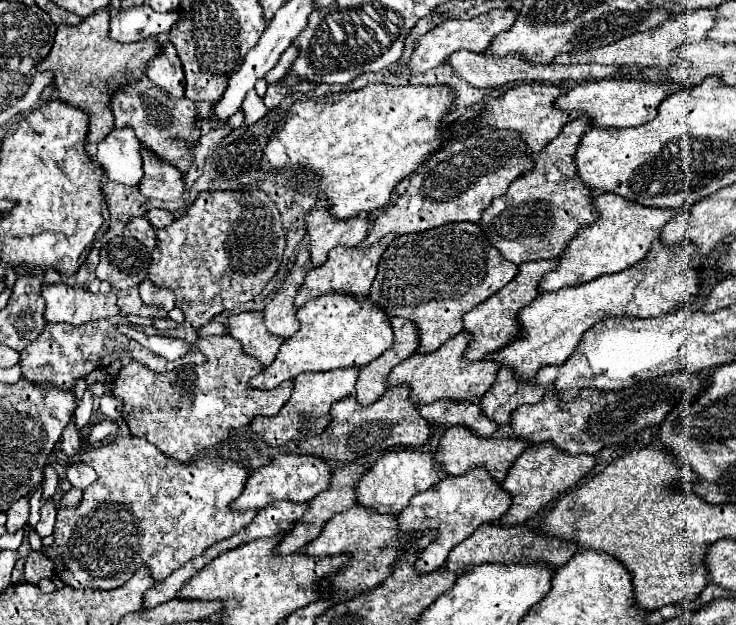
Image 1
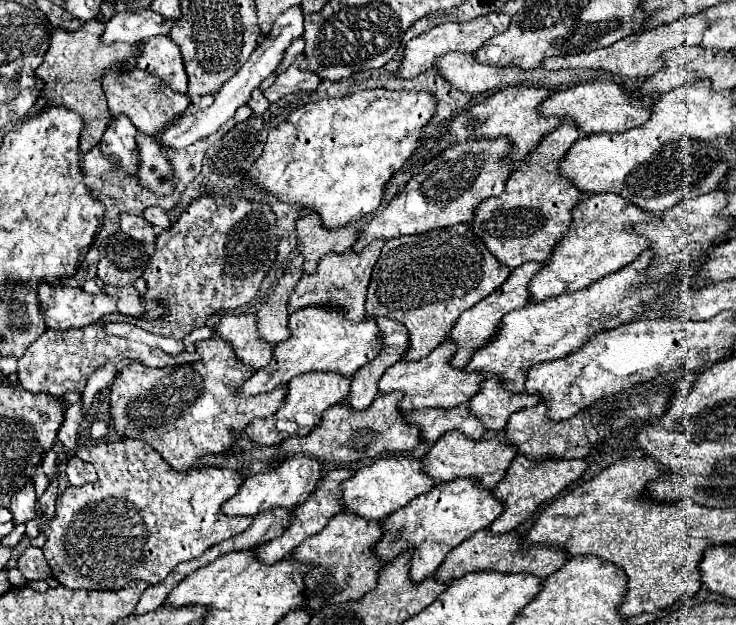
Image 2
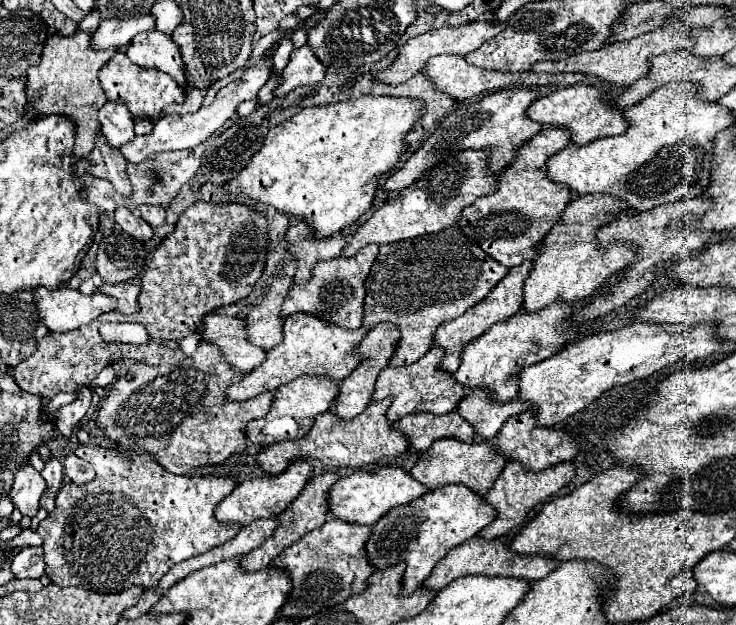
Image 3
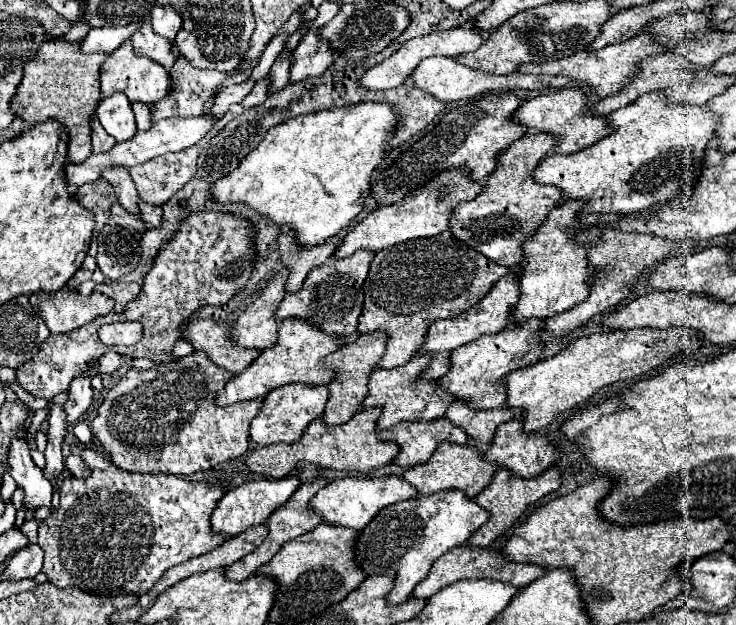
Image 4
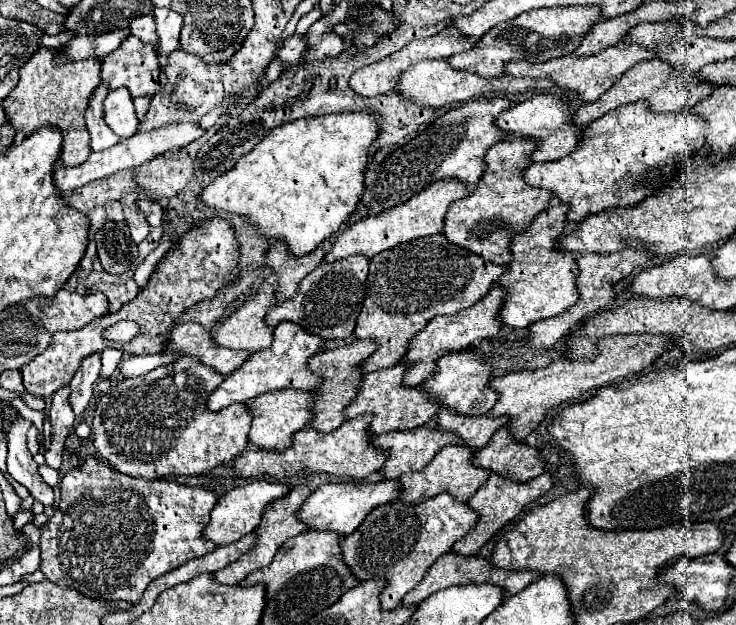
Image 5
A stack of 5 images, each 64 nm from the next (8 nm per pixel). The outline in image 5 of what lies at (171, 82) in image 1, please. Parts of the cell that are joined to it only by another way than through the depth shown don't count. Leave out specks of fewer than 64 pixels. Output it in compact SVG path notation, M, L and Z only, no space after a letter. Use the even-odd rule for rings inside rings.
M146 14L142 18L136 18L130 24L130 30L134 36L138 36L144 44L152 44L158 52L158 34L156 34L156 24L154 24L154 16Z

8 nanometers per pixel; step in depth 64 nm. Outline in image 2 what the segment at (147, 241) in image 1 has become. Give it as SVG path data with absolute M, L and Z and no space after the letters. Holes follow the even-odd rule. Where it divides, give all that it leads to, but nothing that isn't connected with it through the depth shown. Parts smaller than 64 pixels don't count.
M122 214L120 216L120 228L124 234L132 236L138 242L154 242L156 240L156 236L152 232L152 224L148 224L142 216Z

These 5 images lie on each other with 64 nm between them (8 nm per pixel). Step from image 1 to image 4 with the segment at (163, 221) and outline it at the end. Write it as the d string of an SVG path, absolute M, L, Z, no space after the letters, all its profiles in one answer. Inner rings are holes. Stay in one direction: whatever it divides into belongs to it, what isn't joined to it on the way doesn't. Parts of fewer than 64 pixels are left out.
M140 202L138 206L140 206L140 218L142 218L146 224L150 224L150 226L160 228L162 208L160 208L160 206L154 206L154 204L144 204L144 202Z

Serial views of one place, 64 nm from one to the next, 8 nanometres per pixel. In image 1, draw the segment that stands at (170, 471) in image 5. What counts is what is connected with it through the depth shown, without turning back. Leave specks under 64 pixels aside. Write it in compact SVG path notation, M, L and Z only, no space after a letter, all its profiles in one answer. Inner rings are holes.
M228 334L226 336L200 338L196 342L196 346L208 358L206 364L184 366L184 368L172 370L172 372L166 372L166 374L158 374L158 372L152 372L150 368L146 368L144 364L140 364L140 362L130 362L128 366L124 366L120 370L120 374L116 378L116 388L114 388L114 396L124 402L122 420L130 428L130 434L136 436L136 438L144 438L144 440L152 442L166 456L180 460L184 464L194 462L198 458L198 454L202 454L204 450L214 448L216 444L226 440L230 430L246 426L248 422L252 422L254 416L276 416L276 412L280 412L280 408L288 402L292 388L294 388L292 382L284 382L274 390L252 388L250 380L264 370L264 364L260 364L260 360L248 356L244 352L244 348L240 348L240 342L234 340Z

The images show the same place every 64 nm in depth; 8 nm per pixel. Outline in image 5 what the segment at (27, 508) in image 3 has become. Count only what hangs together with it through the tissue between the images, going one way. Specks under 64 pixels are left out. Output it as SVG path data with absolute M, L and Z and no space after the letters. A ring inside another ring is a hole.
M18 418L12 420L12 426L8 430L8 474L28 488L32 498L44 506L54 504L54 490L42 480L38 474L38 464L34 462L28 446L26 446L26 432L32 426L30 420Z

